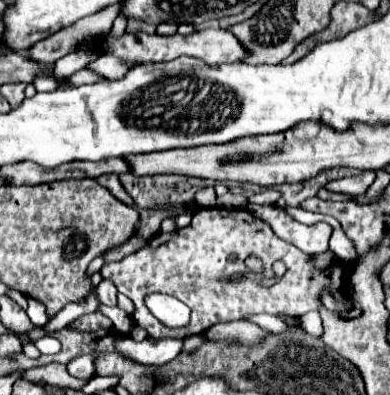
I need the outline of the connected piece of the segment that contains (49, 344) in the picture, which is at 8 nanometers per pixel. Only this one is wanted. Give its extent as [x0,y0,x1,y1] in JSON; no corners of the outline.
[33,334,61,354]

